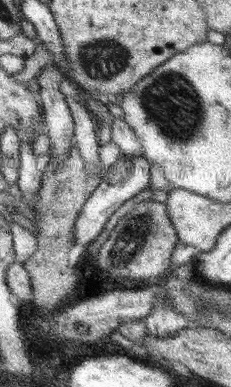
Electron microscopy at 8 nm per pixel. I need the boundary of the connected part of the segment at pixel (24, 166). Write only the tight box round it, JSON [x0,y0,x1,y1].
[17,139,43,206]

